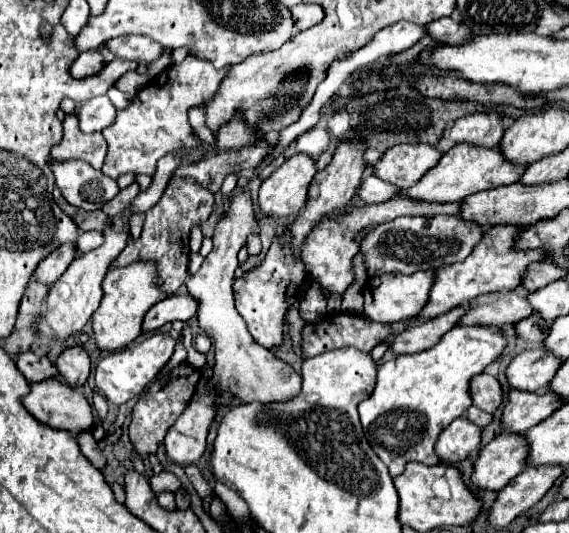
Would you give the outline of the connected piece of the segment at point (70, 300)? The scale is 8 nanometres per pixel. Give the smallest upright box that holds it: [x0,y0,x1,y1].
[46,216,128,340]

